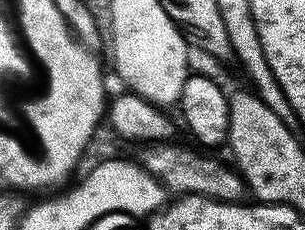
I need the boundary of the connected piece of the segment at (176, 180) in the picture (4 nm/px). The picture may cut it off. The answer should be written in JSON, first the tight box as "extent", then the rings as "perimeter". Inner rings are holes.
{"extent":[141,142,245,202],"perimeter":[[[178,142],[148,143],[143,148],[143,160],[141,167],[150,172],[163,187],[175,194],[186,194],[189,196],[208,196],[214,200],[229,200],[239,202],[244,199],[245,185],[242,176],[230,163],[222,164],[214,160],[214,155],[194,147],[186,148]],[[199,151],[199,152],[194,152]],[[207,155],[207,156],[206,156]],[[244,192],[244,196],[243,196]]]}

